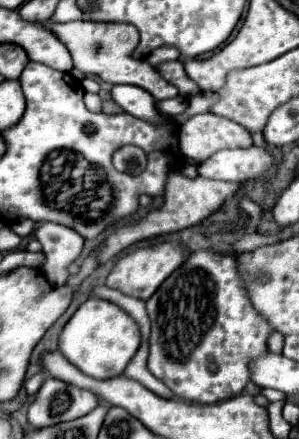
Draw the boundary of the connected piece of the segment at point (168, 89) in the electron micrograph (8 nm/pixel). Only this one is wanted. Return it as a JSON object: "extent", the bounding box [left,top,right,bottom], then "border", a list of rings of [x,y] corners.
{"extent":[44,21,178,101],"border":[[[68,21],[67,23],[44,23],[70,51],[74,67],[84,75],[98,75],[108,83],[128,83],[138,85],[154,95],[156,101],[172,99],[178,95],[176,87],[162,79],[162,75],[146,61],[134,59],[132,51],[138,45],[138,29],[126,23],[94,23],[94,21]]]}

